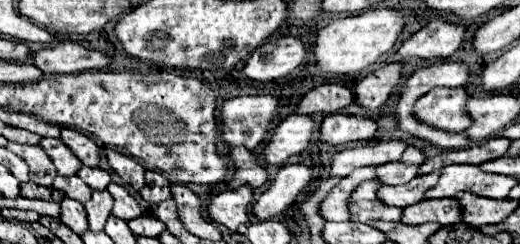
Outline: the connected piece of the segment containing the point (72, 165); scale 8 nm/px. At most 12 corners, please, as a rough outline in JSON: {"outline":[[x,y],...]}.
{"outline":[[42,139],[38,145],[56,165],[58,175],[70,177],[80,159],[62,139]]}

